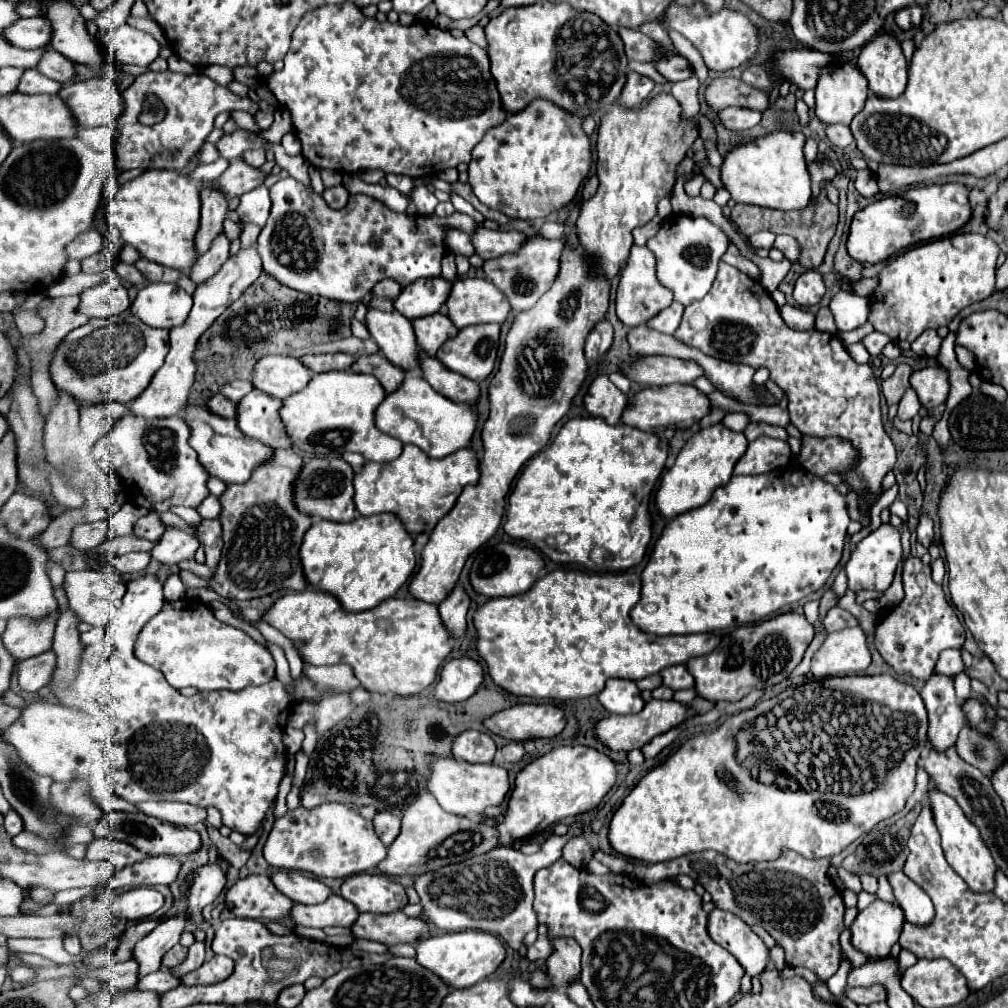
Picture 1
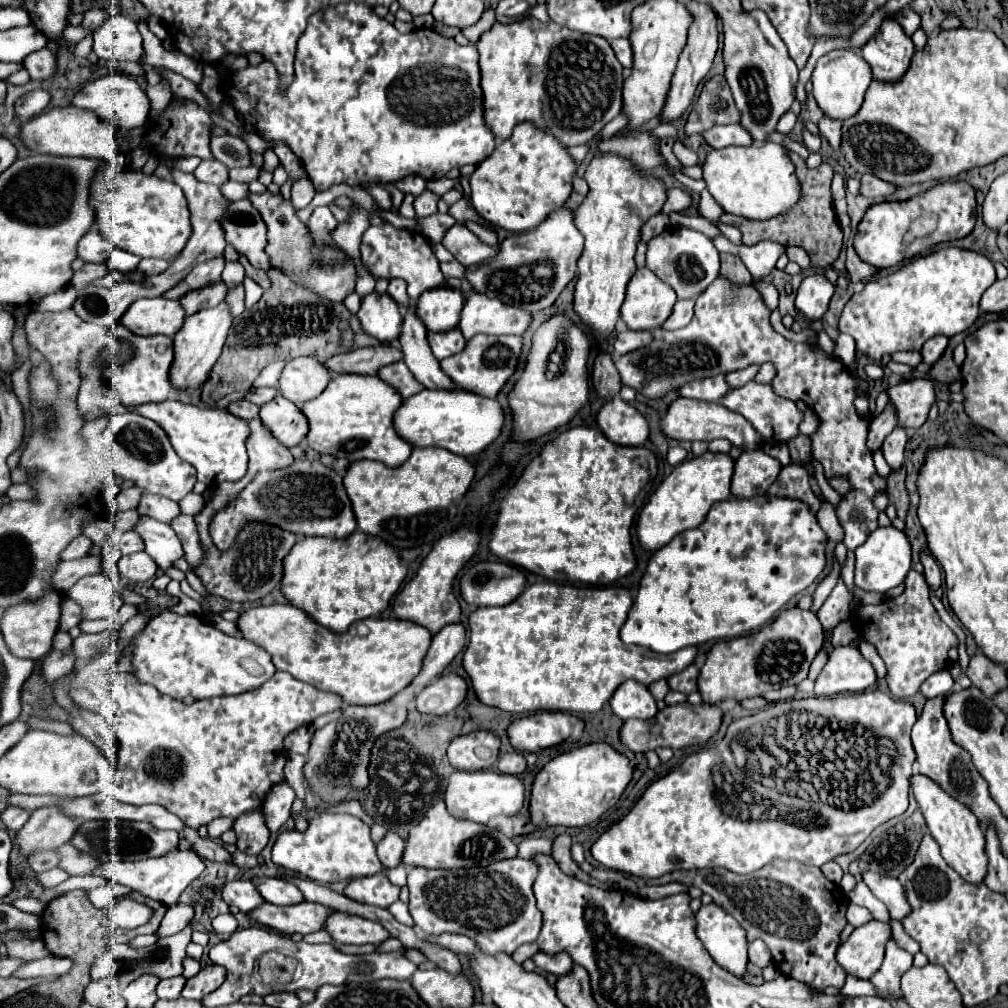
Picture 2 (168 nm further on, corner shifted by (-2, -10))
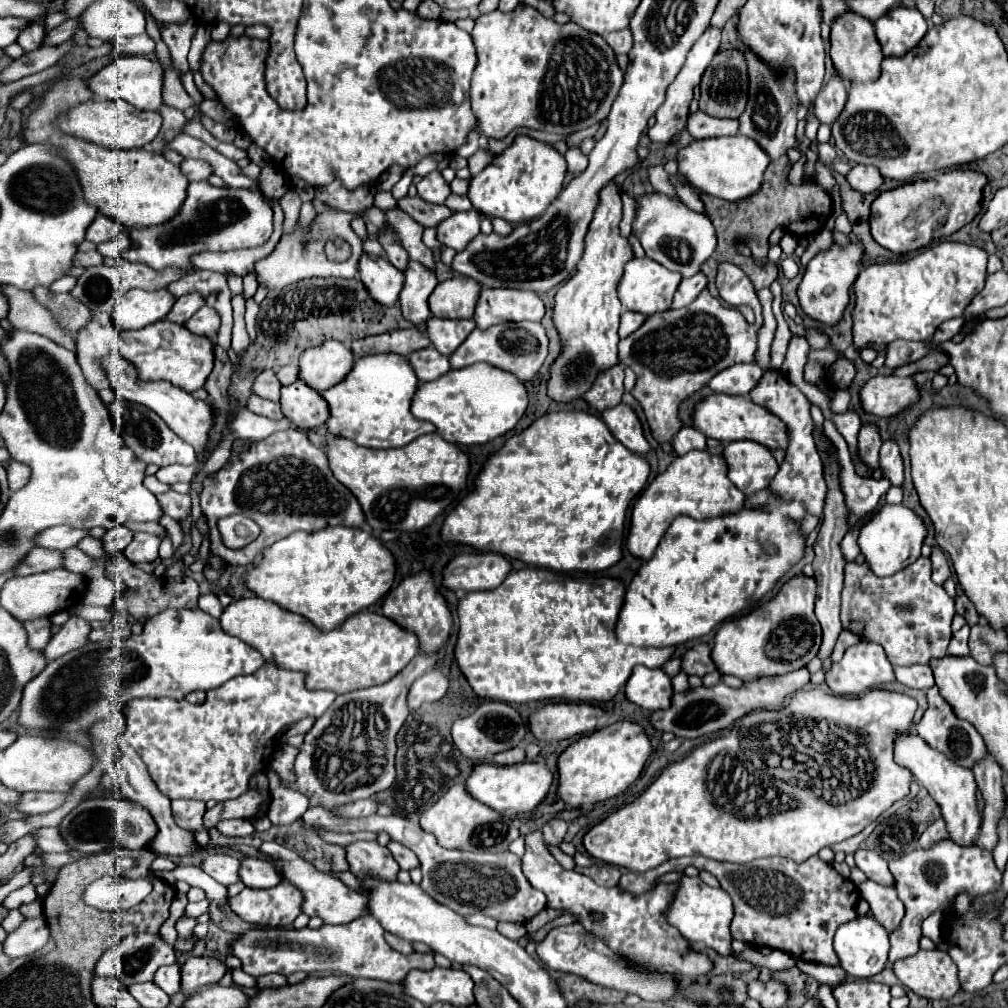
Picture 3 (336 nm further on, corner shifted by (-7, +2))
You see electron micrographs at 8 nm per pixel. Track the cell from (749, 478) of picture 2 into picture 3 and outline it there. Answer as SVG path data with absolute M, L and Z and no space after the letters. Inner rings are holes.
M731 442L723 456L729 466L729 480L745 496L767 488L779 470L773 452L755 442Z

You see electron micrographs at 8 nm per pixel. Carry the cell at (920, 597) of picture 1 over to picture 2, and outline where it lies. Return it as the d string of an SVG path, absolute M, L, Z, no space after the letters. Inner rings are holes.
M914 568L906 576L904 592L896 598L886 598L878 606L858 606L852 612L854 626L866 642L870 642L886 664L888 688L894 698L910 698L918 694L920 684L948 666L948 650L958 646L956 634L940 620L930 602L930 588L922 574Z

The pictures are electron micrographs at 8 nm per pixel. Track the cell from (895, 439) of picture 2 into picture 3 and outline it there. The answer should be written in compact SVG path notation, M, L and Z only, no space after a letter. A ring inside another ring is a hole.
M885 440L879 454L879 464L883 468L883 478L891 480L891 484L903 484L903 458L895 440Z

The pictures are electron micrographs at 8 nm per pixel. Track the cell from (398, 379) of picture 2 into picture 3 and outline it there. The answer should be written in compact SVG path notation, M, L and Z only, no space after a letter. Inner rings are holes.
M433 346L429 348L423 348L419 352L413 352L409 356L409 362L419 378L419 382L429 382L429 380L435 380L439 376L443 376L451 366L449 366L449 360L447 356L439 354Z

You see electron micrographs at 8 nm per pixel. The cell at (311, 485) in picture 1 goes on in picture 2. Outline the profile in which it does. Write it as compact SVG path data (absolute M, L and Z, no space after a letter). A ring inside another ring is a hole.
M294 460L294 464L286 468L258 472L236 500L228 502L214 514L210 522L210 536L214 546L222 552L232 548L240 530L248 522L270 524L296 536L348 538L356 530L356 518L346 490L342 488L342 476L316 460Z

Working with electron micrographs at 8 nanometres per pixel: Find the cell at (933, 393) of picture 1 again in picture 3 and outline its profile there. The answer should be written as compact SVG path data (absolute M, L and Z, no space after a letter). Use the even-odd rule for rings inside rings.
M875 376L861 388L863 410L875 416L891 418L921 398L919 386L913 378Z

